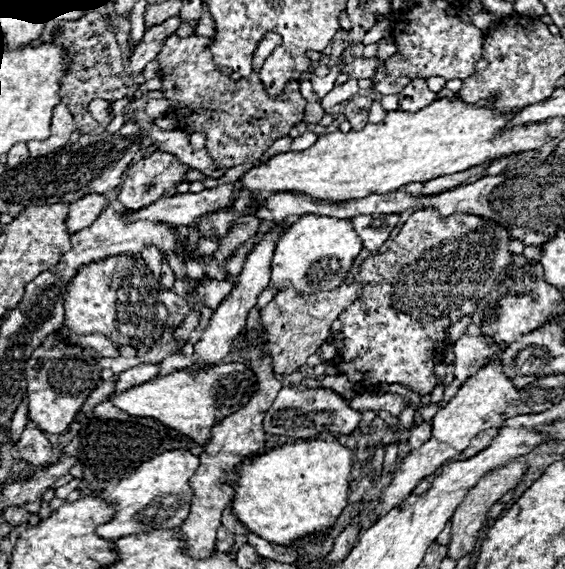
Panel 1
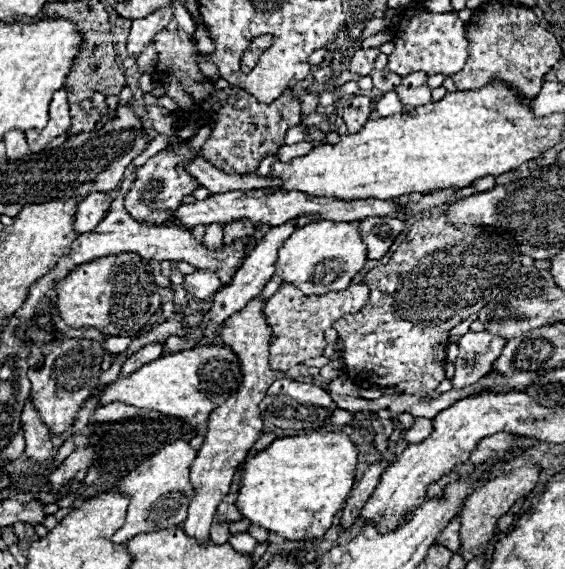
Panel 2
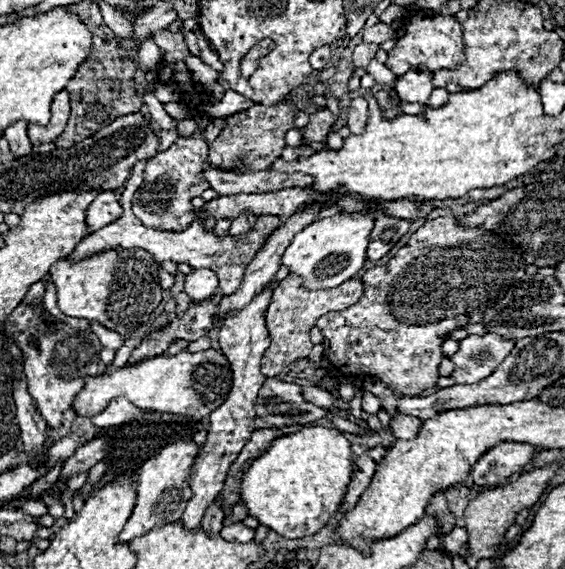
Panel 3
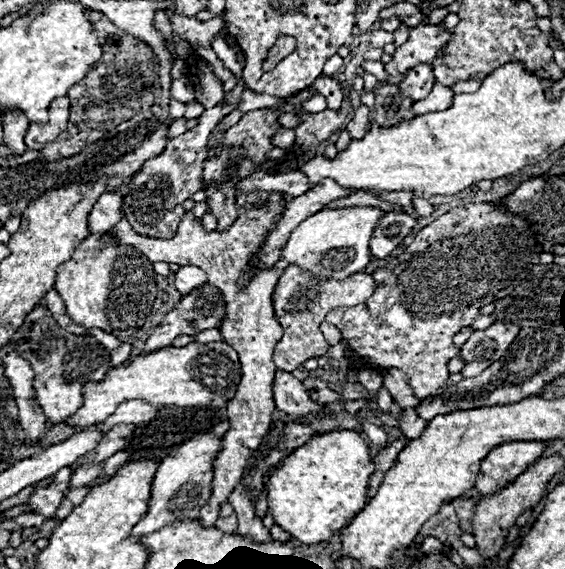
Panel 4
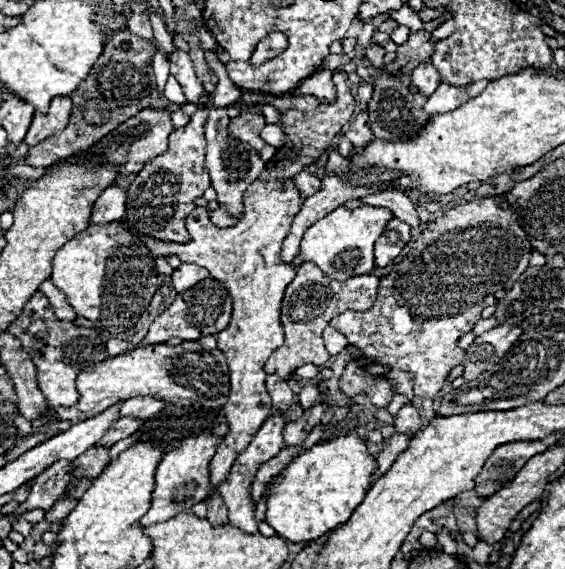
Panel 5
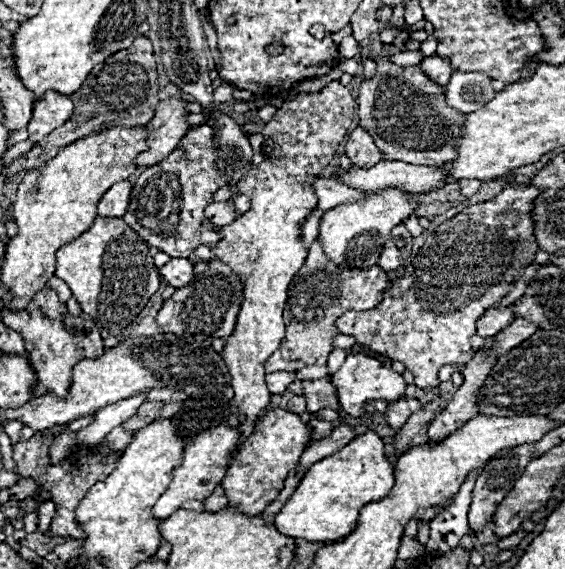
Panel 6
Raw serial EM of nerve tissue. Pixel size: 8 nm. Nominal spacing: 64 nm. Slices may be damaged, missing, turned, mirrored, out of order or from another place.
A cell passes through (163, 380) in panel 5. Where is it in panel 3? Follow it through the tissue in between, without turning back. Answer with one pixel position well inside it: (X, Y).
(196, 384)

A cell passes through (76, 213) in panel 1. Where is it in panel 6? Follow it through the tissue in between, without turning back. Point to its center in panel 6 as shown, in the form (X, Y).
(115, 203)

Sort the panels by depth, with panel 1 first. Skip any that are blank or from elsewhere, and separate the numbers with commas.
1, 2, 3, 4, 5, 6

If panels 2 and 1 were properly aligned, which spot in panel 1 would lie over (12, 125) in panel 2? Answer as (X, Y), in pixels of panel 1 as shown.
(15, 135)

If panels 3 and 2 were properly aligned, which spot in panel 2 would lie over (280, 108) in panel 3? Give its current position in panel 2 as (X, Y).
(280, 106)

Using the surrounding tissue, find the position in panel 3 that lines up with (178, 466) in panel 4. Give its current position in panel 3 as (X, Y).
(167, 467)

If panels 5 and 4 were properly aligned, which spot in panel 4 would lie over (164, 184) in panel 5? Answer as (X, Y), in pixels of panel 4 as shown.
(160, 188)

